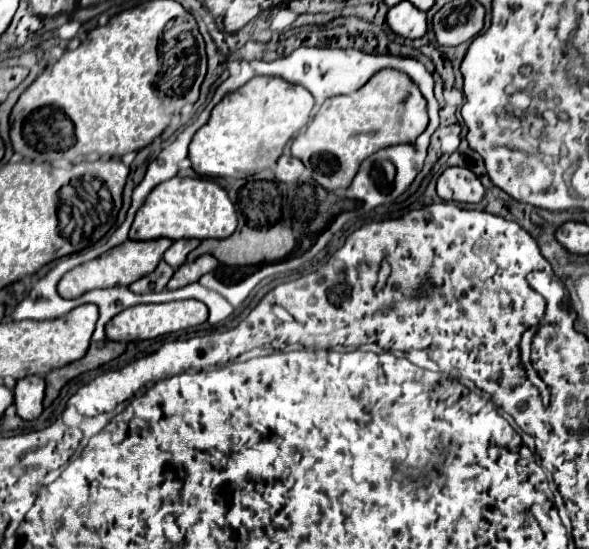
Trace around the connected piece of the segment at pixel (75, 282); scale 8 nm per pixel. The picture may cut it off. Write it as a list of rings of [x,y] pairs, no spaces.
[[[127,240],[125,244],[121,244],[119,248],[113,248],[109,250],[105,256],[99,256],[91,262],[85,262],[73,270],[69,270],[61,282],[59,282],[59,294],[63,298],[77,298],[89,290],[95,290],[95,288],[111,288],[111,286],[129,286],[133,284],[135,280],[139,280],[141,276],[153,272],[161,260],[161,256],[165,254],[165,250],[171,246],[173,242],[171,240],[143,240],[143,242],[137,242],[137,240]]]

